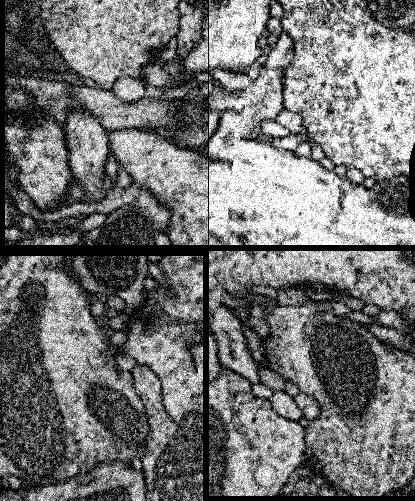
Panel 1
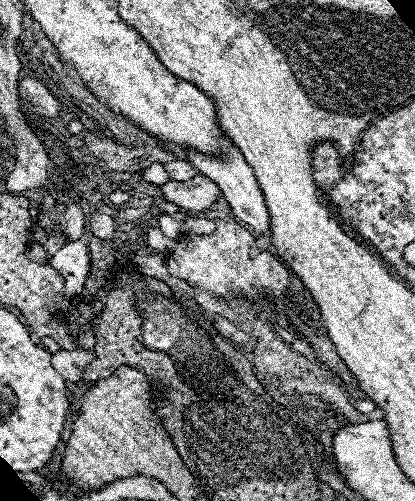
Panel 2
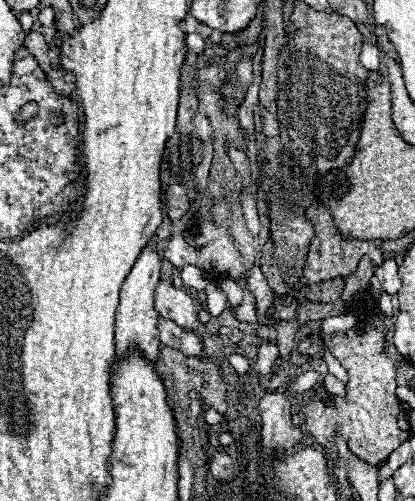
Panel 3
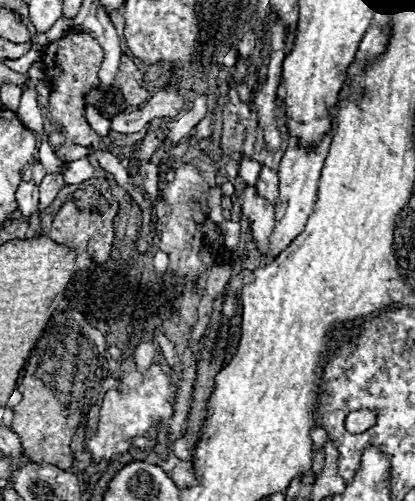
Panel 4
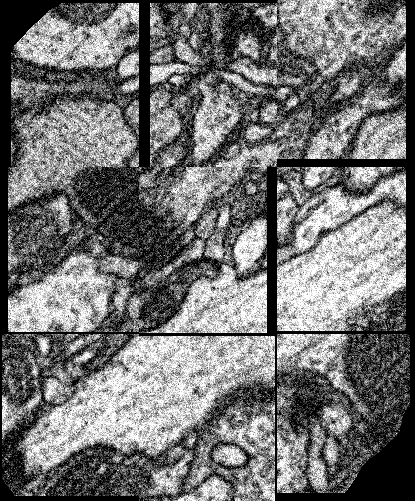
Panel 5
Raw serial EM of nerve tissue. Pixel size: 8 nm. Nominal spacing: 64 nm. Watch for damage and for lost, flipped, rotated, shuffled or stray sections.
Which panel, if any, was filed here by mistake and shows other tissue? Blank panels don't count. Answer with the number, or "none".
1

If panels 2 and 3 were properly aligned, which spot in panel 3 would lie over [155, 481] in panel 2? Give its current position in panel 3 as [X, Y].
[402, 127]

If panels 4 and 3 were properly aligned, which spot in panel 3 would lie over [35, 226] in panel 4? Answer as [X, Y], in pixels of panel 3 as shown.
[376, 257]

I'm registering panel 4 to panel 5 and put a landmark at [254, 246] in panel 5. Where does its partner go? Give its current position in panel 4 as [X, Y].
[265, 233]

